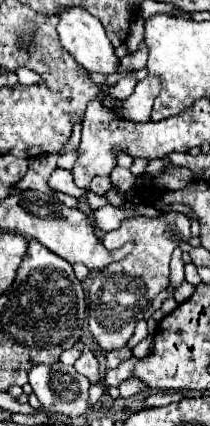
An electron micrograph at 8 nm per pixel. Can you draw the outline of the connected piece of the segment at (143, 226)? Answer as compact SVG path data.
M167 212L167 216L159 218L137 216L125 220L117 230L111 230L103 236L103 246L107 250L121 248L125 242L135 242L135 250L129 256L109 264L109 268L99 270L89 286L89 330L103 350L123 348L131 338L139 318L143 318L145 310L151 308L155 296L169 286L171 252L177 248L179 238L185 238L187 232L189 218L179 212Z

